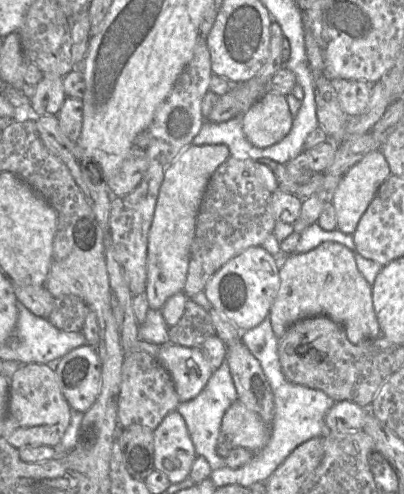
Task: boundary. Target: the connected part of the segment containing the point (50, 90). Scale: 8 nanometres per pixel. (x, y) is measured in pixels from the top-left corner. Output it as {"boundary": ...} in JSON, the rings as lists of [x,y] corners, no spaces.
{"boundary":[[[44,74],[34,96],[30,99],[30,105],[41,117],[52,116],[59,112],[66,98],[63,77]]]}

